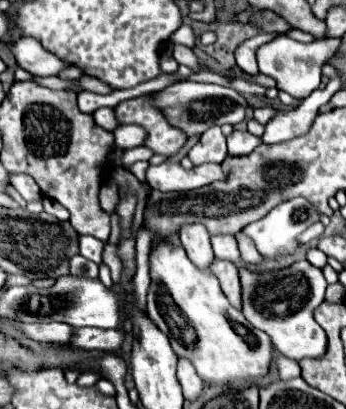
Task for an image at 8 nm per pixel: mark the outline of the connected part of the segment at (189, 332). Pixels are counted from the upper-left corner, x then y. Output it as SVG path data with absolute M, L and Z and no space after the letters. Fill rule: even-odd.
M155 242L149 252L151 286L147 292L147 316L165 332L179 358L189 358L199 376L211 384L229 386L231 380L261 378L269 370L273 346L265 332L255 330L245 322L243 314L229 306L217 278L209 270L193 266L183 246L171 242ZM233 322L245 326L251 334L243 338L233 330Z

